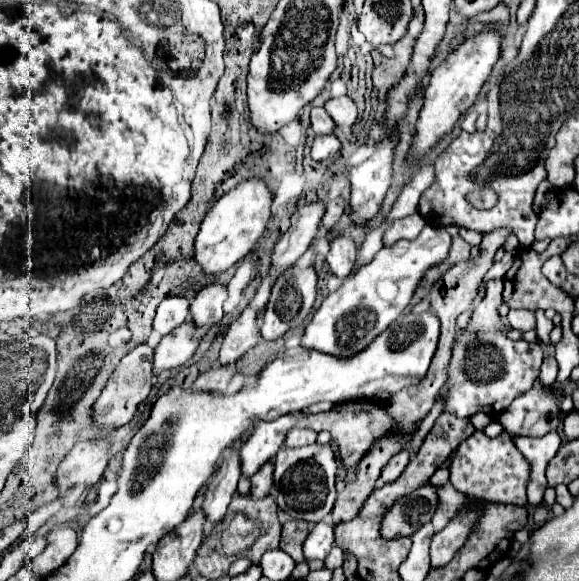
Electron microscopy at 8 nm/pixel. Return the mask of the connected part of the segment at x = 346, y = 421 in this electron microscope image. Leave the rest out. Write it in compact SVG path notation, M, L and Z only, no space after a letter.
M356 400L356 402L342 402L336 404L332 410L316 414L316 416L308 416L304 418L304 426L312 428L316 432L328 430L332 434L332 444L338 448L344 470L346 472L354 472L356 464L360 462L360 458L374 446L374 442L382 436L388 436L396 426L396 420L389 416L386 410L382 410L376 402L372 400Z

